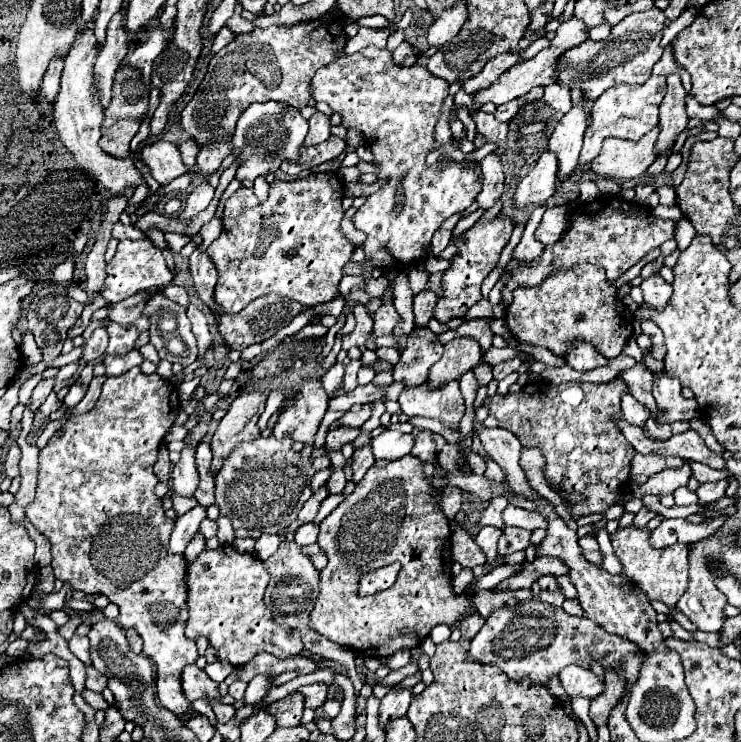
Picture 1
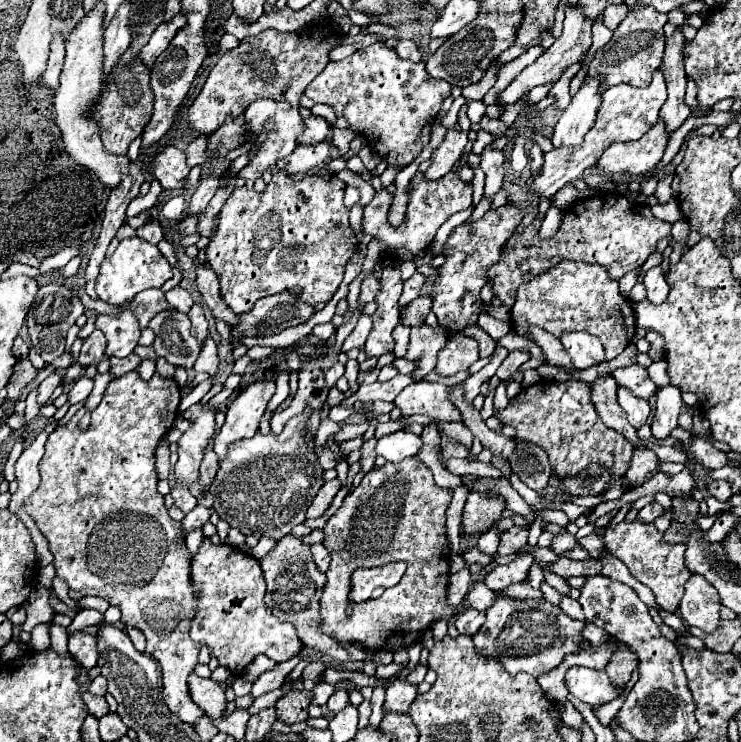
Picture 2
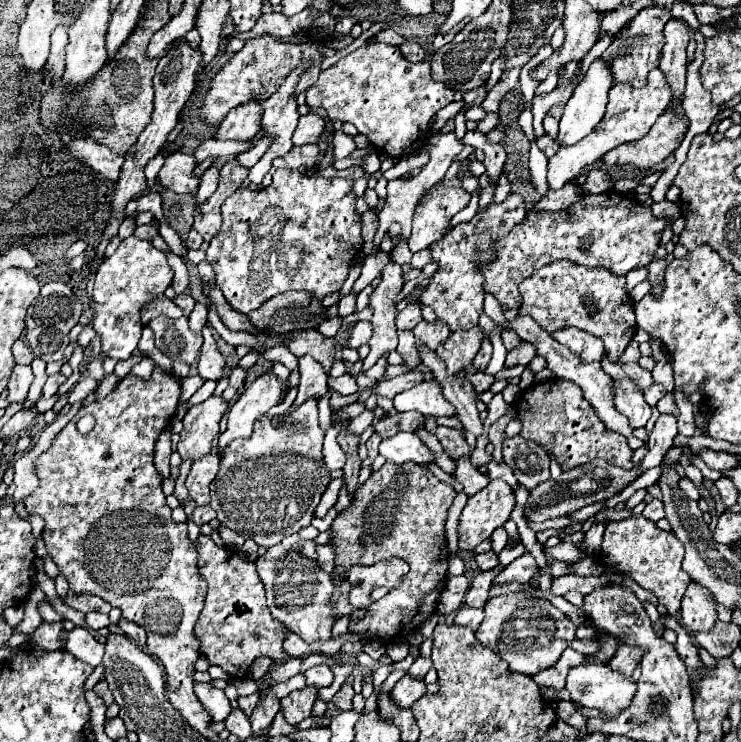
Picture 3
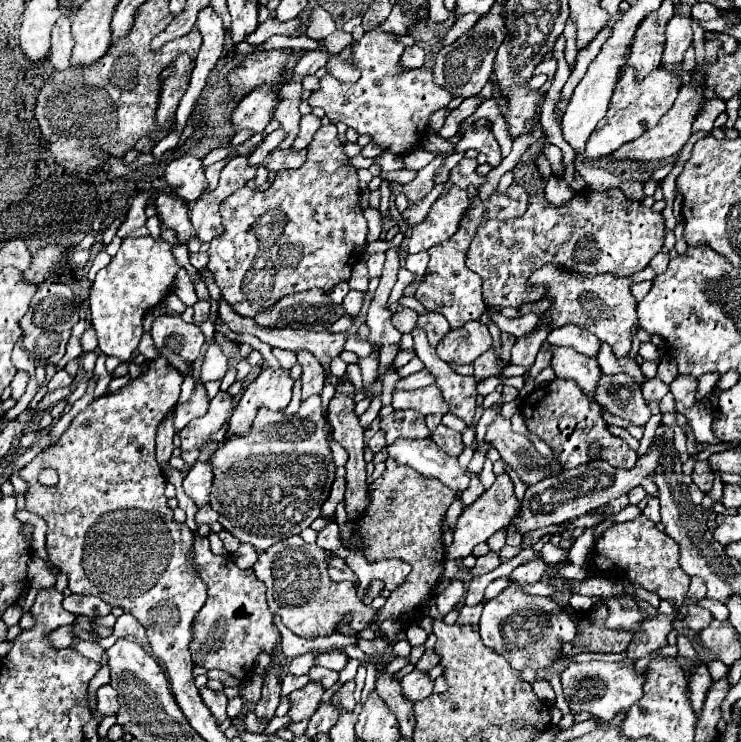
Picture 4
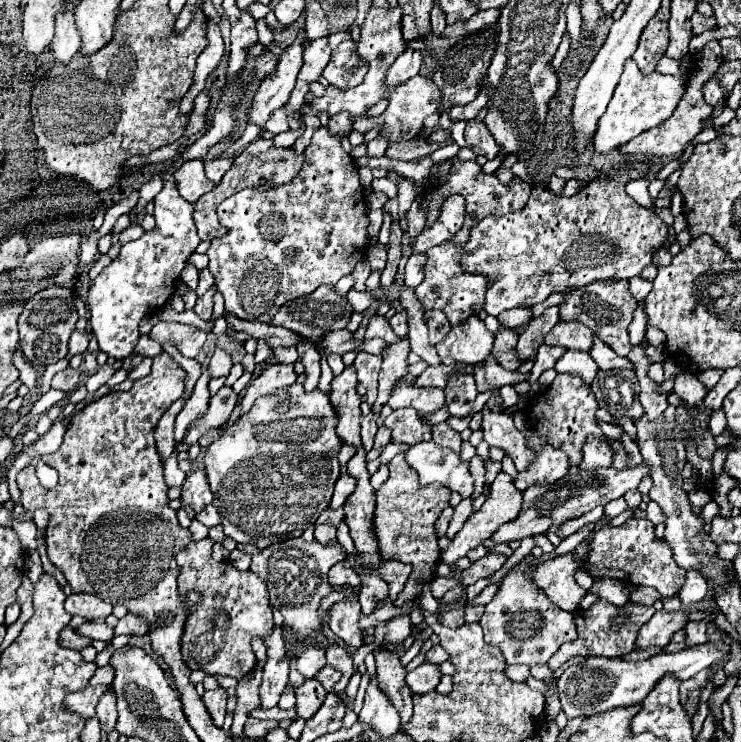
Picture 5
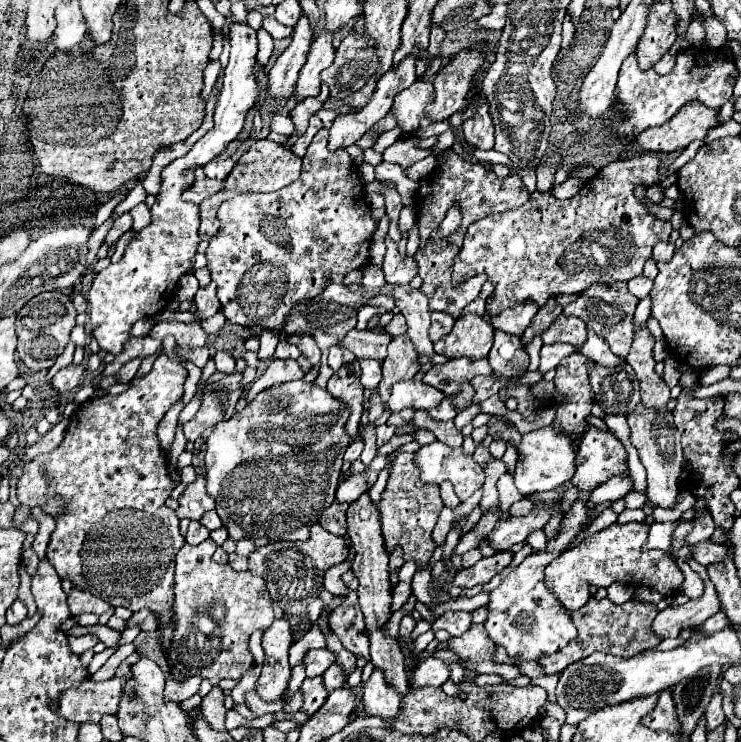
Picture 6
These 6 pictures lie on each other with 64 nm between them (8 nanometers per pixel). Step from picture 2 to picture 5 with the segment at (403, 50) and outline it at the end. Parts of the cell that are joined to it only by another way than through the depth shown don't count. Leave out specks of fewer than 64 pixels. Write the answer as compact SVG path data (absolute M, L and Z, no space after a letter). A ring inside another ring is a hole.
M406 48L404 54L400 54L400 56L396 58L396 62L392 64L392 68L388 70L386 82L388 82L388 86L406 82L408 78L416 76L416 74L420 72L420 68L422 68L422 52L420 52L420 50Z

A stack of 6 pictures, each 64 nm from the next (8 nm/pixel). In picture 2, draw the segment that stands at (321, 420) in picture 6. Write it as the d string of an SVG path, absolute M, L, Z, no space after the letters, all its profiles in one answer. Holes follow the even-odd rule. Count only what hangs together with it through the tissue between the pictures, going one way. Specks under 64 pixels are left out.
M304 412L304 416L292 418L280 436L256 434L254 438L238 440L228 448L226 460L220 464L218 474L212 482L212 494L214 494L214 510L232 528L238 528L244 534L250 534L250 532L258 534L258 536L268 534L268 536L274 536L276 540L280 540L286 534L290 534L290 530L294 526L298 526L300 522L306 520L306 516L304 516L306 508L308 508L312 496L316 496L318 488L322 486L322 468L318 464L318 458L304 444L304 418L308 414L310 412Z

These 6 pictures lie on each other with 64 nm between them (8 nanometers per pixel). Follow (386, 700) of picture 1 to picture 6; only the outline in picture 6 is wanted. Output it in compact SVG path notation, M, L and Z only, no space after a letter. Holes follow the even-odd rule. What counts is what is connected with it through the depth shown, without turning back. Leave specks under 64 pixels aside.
M426 658L422 664L418 664L410 674L410 686L412 688L428 688L428 686L442 686L450 678L448 664L436 658Z

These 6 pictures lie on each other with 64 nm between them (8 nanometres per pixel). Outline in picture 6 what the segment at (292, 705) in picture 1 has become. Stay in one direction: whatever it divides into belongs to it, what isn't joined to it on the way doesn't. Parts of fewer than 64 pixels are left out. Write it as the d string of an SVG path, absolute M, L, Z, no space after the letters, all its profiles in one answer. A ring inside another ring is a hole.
M320 676L306 678L304 684L302 684L302 688L300 688L300 692L302 692L302 698L304 698L302 712L308 714L308 716L312 716L316 710L320 710L320 706L324 704L324 700L328 696L328 692L326 692Z

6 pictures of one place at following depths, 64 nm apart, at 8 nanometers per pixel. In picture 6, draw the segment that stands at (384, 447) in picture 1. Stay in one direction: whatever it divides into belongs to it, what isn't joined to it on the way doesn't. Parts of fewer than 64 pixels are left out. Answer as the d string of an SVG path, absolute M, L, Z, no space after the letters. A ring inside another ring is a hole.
M442 442L422 446L414 452L414 460L420 468L422 482L442 484L444 480L450 480L460 500L470 498L484 482L484 472L472 456L466 456L460 448L450 448Z

